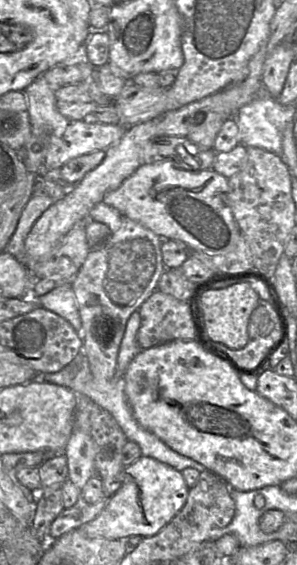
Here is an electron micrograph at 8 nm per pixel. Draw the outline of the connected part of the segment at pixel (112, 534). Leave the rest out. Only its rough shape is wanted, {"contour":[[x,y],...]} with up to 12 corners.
{"contour":[[141,456],[88,538],[127,540],[160,532],[184,507],[182,472]]}

